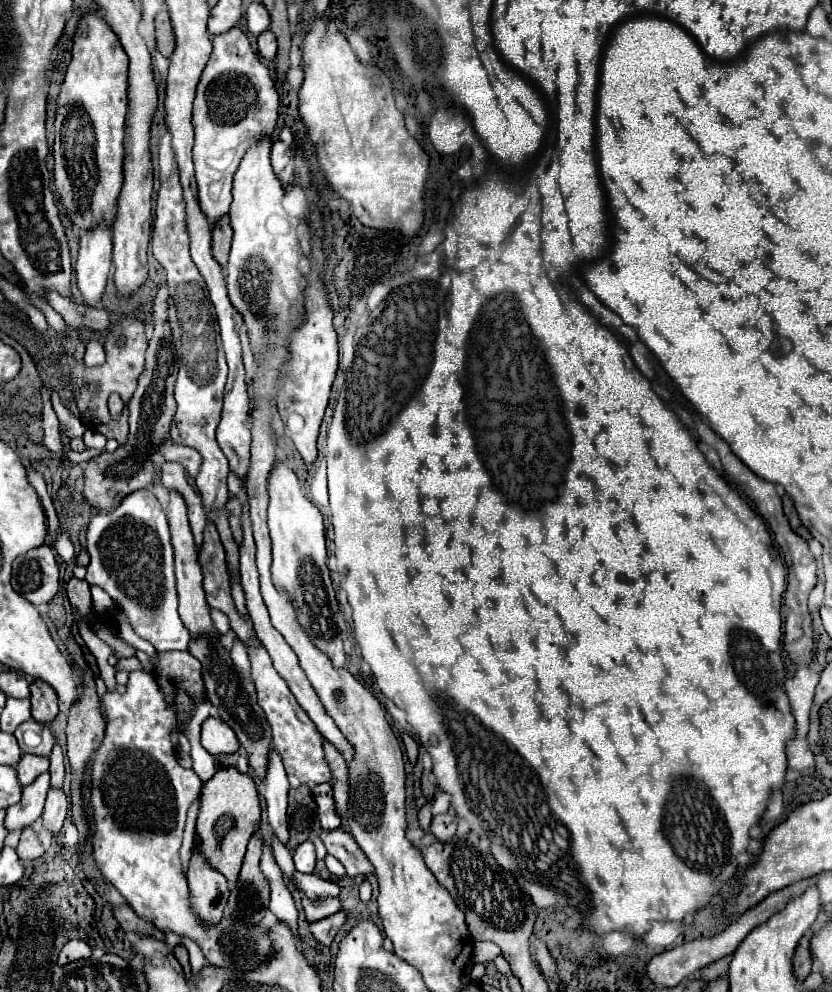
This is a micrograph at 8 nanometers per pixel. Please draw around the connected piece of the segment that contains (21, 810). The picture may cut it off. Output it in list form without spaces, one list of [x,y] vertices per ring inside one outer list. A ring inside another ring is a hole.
[[[49,772],[37,776],[29,786],[23,788],[23,798],[7,808],[5,826],[7,830],[21,830],[25,826],[31,826],[43,812],[45,794],[49,790]]]

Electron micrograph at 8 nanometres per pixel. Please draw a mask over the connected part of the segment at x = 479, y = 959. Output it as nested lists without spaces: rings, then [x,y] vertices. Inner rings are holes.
[[[489,941],[475,942],[471,962],[473,964],[491,962],[499,955],[501,950],[496,944]]]

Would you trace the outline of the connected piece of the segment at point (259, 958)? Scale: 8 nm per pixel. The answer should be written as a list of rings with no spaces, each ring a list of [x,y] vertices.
[[[131,672],[125,694],[105,692],[107,732],[91,756],[93,860],[127,904],[159,930],[173,930],[195,940],[211,964],[231,970],[253,970],[269,956],[271,942],[259,926],[225,920],[225,926],[201,926],[189,908],[187,878],[181,870],[179,848],[187,810],[199,796],[201,780],[177,762],[171,732],[177,726],[159,684],[149,672]]]

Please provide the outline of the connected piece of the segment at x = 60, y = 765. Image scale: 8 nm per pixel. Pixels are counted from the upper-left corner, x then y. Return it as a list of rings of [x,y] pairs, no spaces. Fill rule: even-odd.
[[[55,744],[51,752],[51,786],[63,786],[63,776],[65,776],[65,756],[61,752],[61,746]]]

